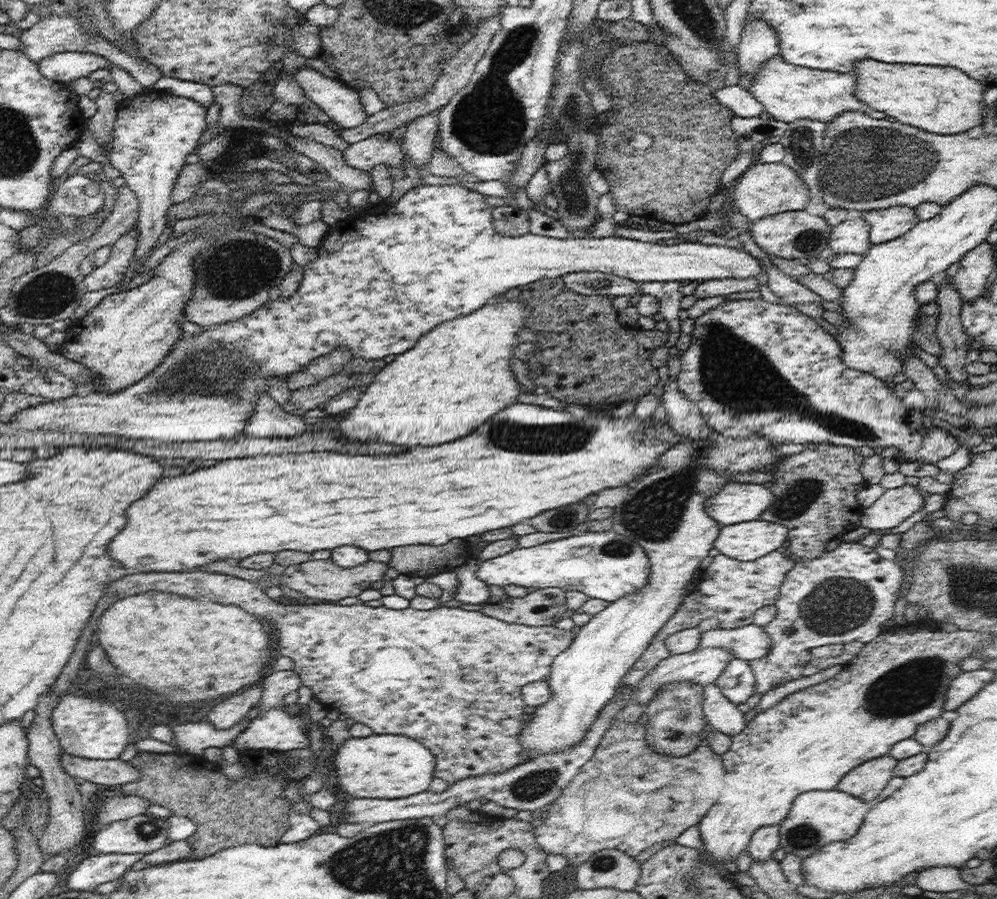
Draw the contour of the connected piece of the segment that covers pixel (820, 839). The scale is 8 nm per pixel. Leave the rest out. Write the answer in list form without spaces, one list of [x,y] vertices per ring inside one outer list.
[[[812,790],[800,794],[792,804],[790,814],[780,823],[779,846],[784,849],[784,852],[805,859],[826,844],[845,841],[855,836],[869,808],[870,803],[836,790],[830,792]]]

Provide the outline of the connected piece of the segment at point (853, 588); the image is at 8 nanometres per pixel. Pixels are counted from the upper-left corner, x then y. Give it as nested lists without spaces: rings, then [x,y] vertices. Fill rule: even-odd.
[[[859,540],[843,541],[836,549],[825,551],[820,558],[796,561],[780,585],[775,602],[775,619],[764,627],[771,640],[770,650],[760,660],[750,661],[756,681],[755,693],[766,694],[772,688],[778,688],[803,676],[804,667],[812,658],[811,648],[831,644],[844,645],[853,640],[864,644],[873,641],[884,629],[884,622],[893,618],[896,601],[904,592],[907,582],[908,574],[900,568],[897,560],[881,558],[874,548],[860,544]]]

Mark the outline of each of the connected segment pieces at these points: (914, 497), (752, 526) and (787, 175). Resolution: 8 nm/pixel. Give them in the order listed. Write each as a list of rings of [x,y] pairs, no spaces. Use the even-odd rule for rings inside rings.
[[[905,483],[897,488],[886,489],[872,506],[864,508],[859,526],[870,531],[893,529],[923,506],[924,497],[917,487]]]
[[[764,520],[722,526],[714,546],[722,554],[739,561],[753,561],[771,553],[787,540],[788,530]]]
[[[757,160],[738,179],[730,199],[733,209],[740,211],[750,222],[784,211],[804,210],[810,200],[804,179],[782,161],[760,163]]]

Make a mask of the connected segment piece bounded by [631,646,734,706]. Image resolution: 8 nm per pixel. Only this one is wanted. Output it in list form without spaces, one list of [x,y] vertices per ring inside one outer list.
[[[717,646],[714,648],[699,647],[692,652],[668,655],[668,658],[660,662],[654,670],[646,673],[643,681],[640,681],[633,690],[631,698],[645,706],[655,697],[658,689],[667,682],[696,682],[702,686],[712,684],[722,674],[732,658],[734,656],[729,650]]]

